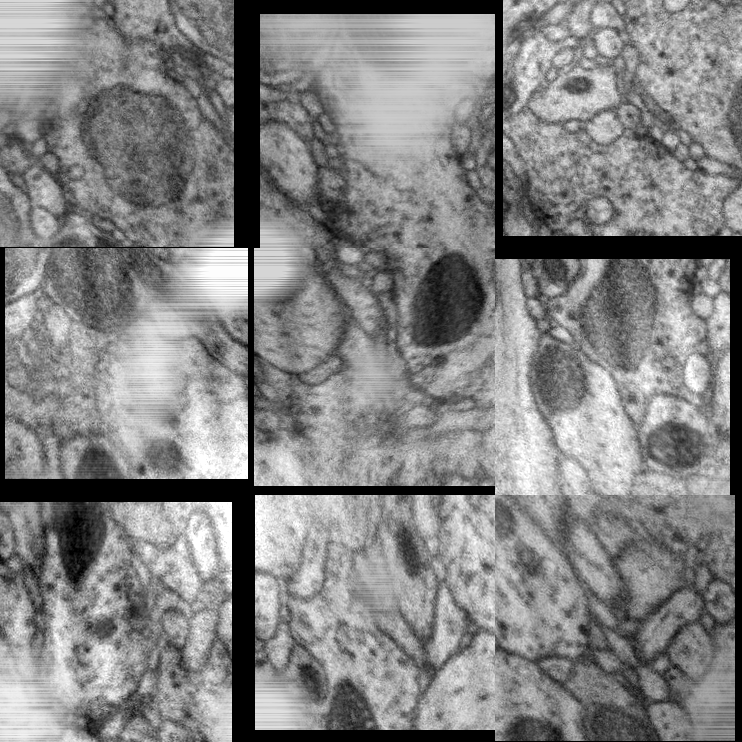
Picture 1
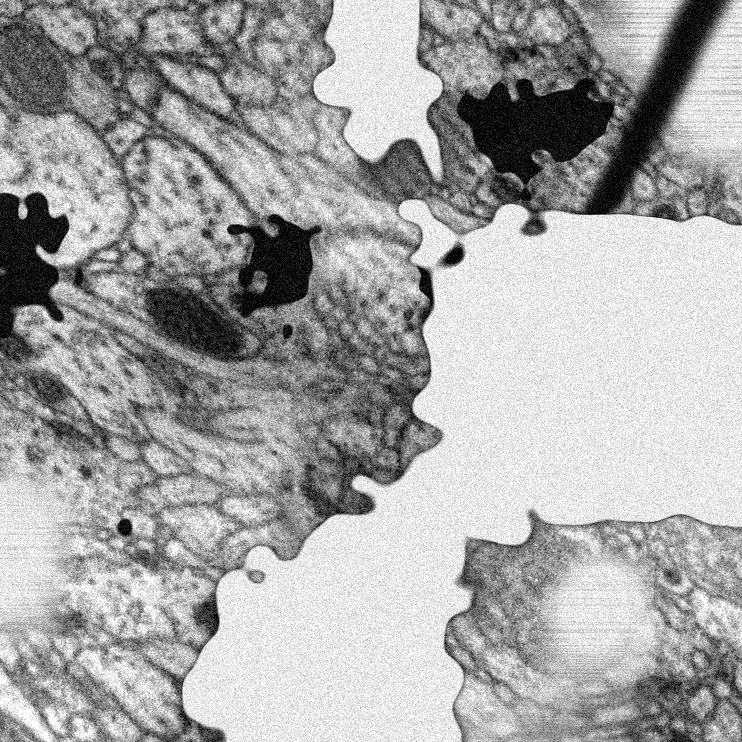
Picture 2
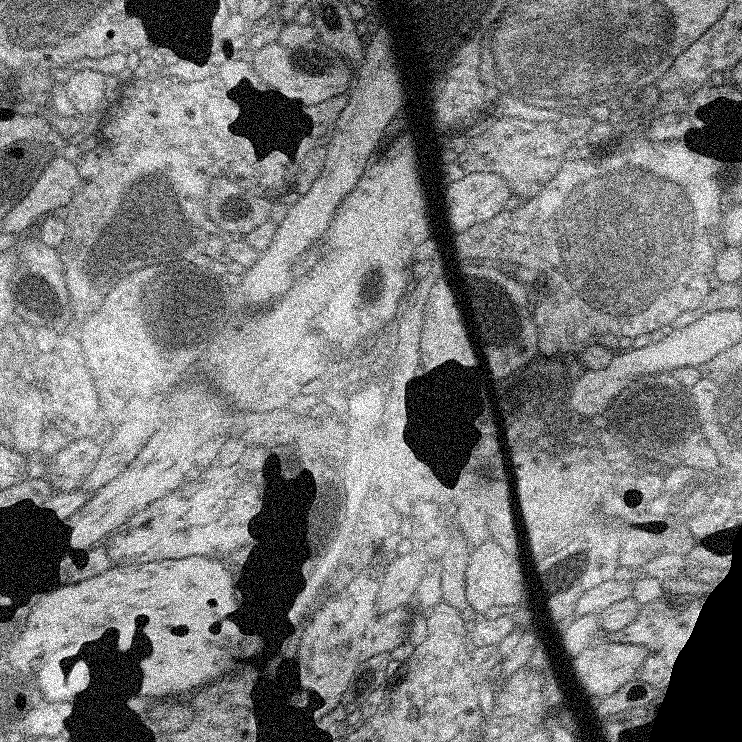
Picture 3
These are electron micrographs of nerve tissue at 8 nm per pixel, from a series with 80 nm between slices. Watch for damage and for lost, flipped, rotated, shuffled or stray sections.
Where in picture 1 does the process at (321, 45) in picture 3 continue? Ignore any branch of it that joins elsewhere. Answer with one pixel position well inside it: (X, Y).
(576, 95)

